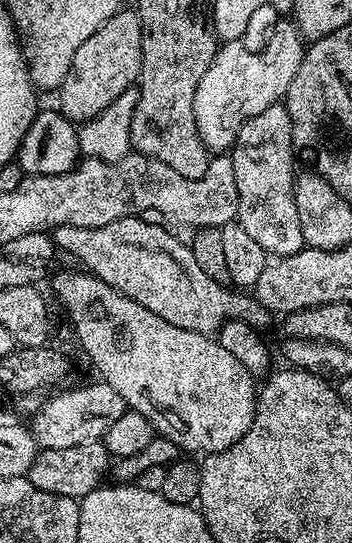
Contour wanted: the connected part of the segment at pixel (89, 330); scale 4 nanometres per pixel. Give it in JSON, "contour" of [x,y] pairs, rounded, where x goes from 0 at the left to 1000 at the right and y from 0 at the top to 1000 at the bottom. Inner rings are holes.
{"contour":[[[190,495],[162,505],[145,517],[145,532],[179,560],[239,654],[270,670],[281,685],[273,689],[355,735],[369,759],[412,764],[440,785],[443,799],[477,805],[511,831],[534,827],[543,834],[585,838],[662,823],[662,816],[713,790],[724,770],[727,696],[696,683],[690,670],[651,654],[608,619],[491,602],[491,595],[469,595],[457,580],[435,580],[423,565],[401,565],[401,558],[310,529],[310,521],[281,510],[244,499],[222,501]]]}

